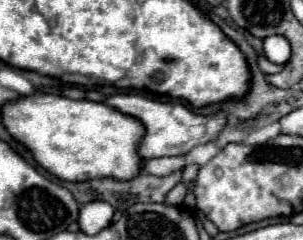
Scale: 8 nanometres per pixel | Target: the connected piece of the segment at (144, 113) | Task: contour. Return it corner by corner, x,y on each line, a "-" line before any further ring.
113,94
113,96
105,98
103,102
127,116
137,118
145,126
145,134
137,146
137,154
145,160
161,158
161,156
181,156
187,150
191,150
193,146
211,142
225,126
223,112
219,112
215,116
203,116
203,114
195,114
181,102
157,102
157,100
139,96
139,94

